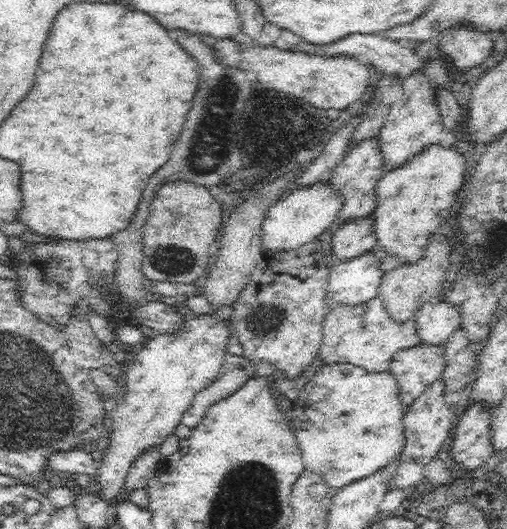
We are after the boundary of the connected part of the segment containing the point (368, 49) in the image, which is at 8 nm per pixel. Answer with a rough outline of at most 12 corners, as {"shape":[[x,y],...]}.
{"shape":[[354,32],[330,43],[301,38],[295,50],[344,54],[401,79],[422,59],[376,33]]}

